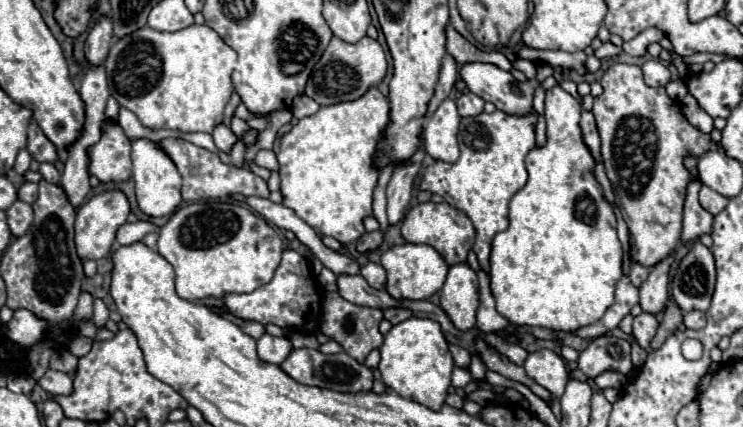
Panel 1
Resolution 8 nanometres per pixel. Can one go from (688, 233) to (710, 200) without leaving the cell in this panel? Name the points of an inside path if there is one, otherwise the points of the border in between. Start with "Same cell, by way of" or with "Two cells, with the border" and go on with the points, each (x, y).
Two cells, with the border (703, 184), (699, 192), (700, 205), (706, 211), (708, 211), (708, 213), (711, 213), (714, 216)

